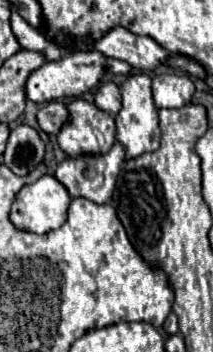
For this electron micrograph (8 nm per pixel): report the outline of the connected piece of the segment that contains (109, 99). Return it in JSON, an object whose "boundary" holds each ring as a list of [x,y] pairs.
{"boundary":[[[104,83],[98,87],[94,103],[98,109],[116,115],[120,111],[120,91],[114,83]]]}

